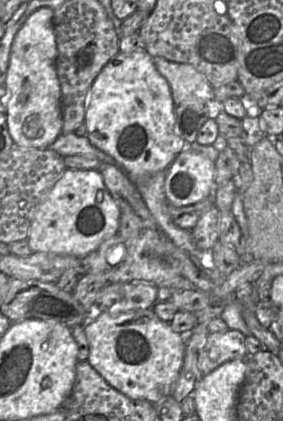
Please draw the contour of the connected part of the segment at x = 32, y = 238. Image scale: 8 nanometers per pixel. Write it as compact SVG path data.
M66 168L38 205L26 240L32 252L83 257L118 233L120 214L99 170Z

